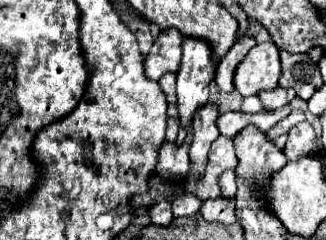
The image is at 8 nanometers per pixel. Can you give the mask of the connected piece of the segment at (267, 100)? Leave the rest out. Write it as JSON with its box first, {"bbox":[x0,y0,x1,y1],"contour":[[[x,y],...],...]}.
{"bbox":[259,87,295,111],"contour":[[[277,87],[277,89],[267,91],[267,93],[259,93],[259,99],[261,99],[261,105],[263,105],[265,111],[273,111],[277,107],[283,107],[293,97],[295,97],[295,91],[293,89],[283,89],[283,87]]]}

